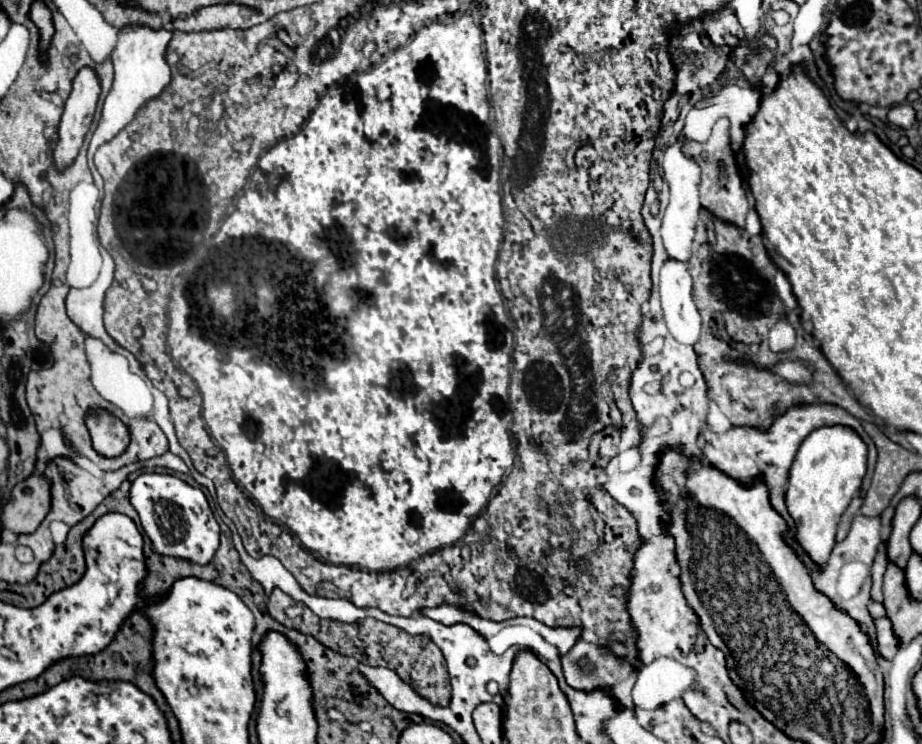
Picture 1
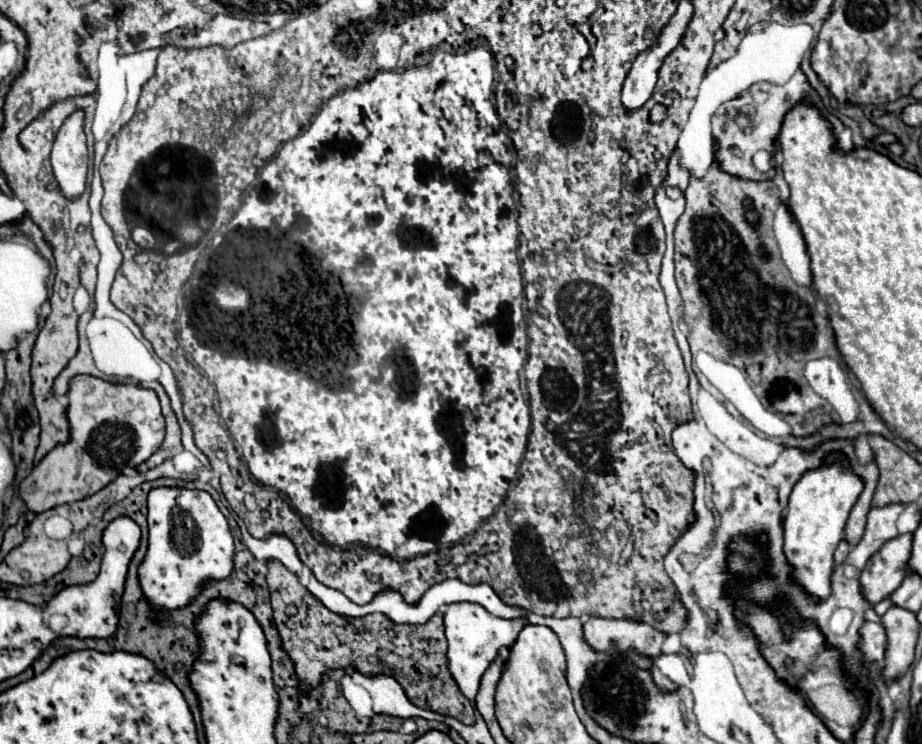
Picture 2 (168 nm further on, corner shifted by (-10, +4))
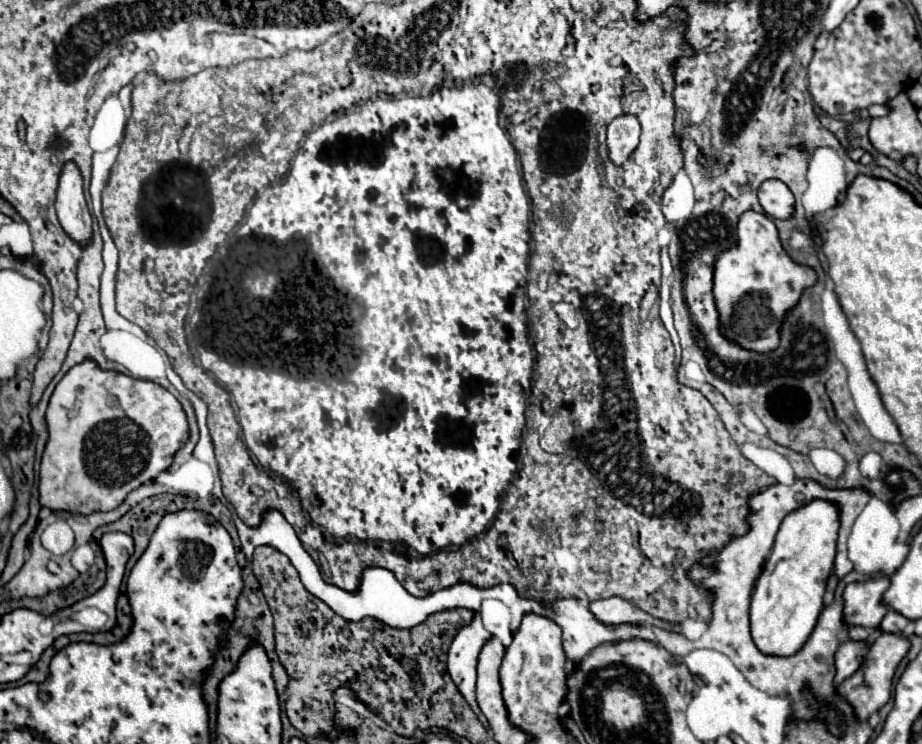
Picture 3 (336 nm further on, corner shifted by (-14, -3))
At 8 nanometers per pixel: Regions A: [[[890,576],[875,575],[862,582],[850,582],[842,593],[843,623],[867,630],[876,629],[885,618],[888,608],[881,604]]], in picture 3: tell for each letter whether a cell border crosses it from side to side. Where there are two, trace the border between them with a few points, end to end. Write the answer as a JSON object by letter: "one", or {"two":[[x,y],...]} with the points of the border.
{"A":"one"}

